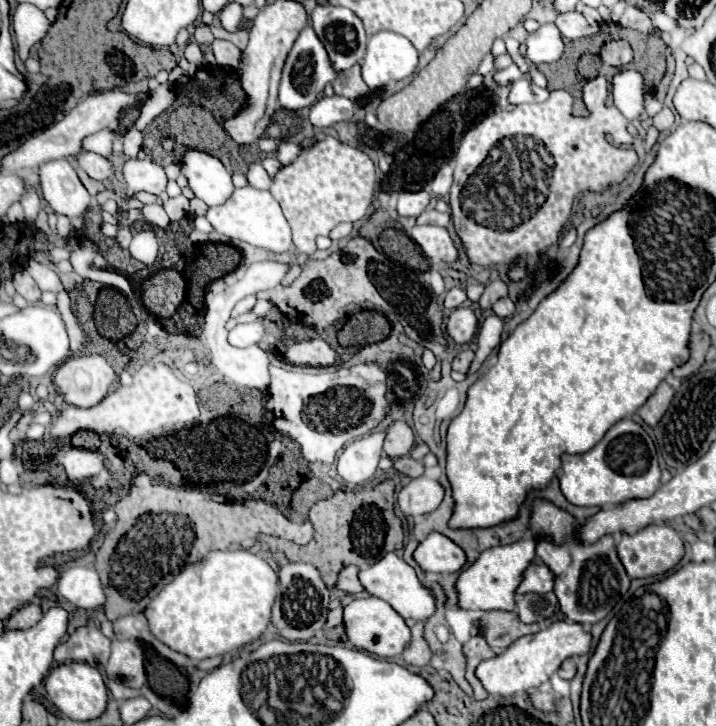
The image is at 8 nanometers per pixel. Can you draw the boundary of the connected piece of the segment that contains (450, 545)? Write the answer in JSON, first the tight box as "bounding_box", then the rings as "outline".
{"bounding_box":[414,532,466,572],"outline":[[[440,532],[420,542],[414,558],[426,572],[460,572],[466,564],[466,552]]]}

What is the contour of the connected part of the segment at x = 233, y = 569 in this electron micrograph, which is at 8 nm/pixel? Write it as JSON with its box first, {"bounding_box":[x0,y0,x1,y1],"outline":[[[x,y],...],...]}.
{"bounding_box":[146,550,278,660],"outline":[[[248,550],[208,552],[202,562],[190,564],[146,606],[152,634],[192,660],[224,656],[258,640],[270,624],[278,574],[260,556]]]}

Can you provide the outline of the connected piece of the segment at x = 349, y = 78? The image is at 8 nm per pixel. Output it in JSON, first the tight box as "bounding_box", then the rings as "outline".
{"bounding_box":[332,64,370,100],"outline":[[[358,64],[354,68],[346,70],[346,72],[340,72],[336,76],[336,80],[332,82],[332,86],[334,86],[334,92],[338,96],[350,98],[350,100],[356,100],[360,96],[366,96],[370,92],[370,88],[364,84],[364,80],[360,76],[360,66]]]}

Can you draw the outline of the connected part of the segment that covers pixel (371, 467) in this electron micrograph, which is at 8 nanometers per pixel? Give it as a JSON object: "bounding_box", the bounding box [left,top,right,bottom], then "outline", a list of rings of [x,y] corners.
{"bounding_box":[338,432,386,486],"outline":[[[372,432],[348,444],[338,456],[338,476],[348,486],[360,486],[374,478],[386,432]]]}

